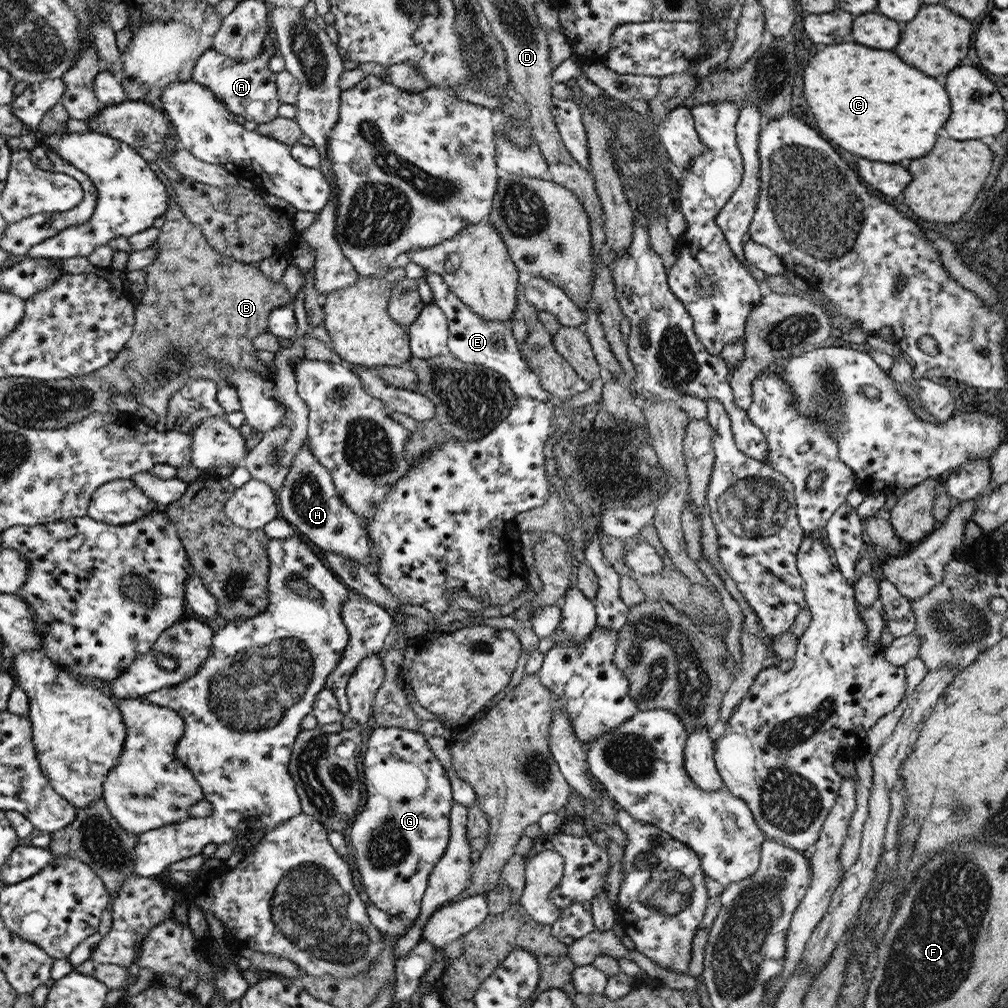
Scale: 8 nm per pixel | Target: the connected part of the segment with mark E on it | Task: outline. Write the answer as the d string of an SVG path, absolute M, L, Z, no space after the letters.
M430 273L428 285L432 291L435 304L446 315L449 326L447 338L447 351L456 355L465 363L482 365L486 368L495 370L506 377L510 388L517 396L531 396L538 402L550 404L550 394L542 385L539 376L527 365L518 351L518 344L512 328L506 326L502 321L487 321L479 314L476 314L466 303L463 303L446 285L442 276Z

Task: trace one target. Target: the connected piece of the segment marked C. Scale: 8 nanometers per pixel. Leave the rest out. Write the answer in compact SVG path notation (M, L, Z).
M838 44L820 50L804 70L804 96L826 140L874 162L898 164L926 156L938 138L938 130L944 128L950 116L950 100L938 80L904 64L890 50L874 50L862 44Z

